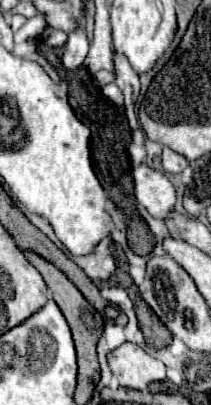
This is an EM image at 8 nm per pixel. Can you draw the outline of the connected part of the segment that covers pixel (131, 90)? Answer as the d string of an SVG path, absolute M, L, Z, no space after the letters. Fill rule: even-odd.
M114 51L114 69L116 69L116 85L122 89L124 93L124 103L126 103L126 115L130 121L130 127L136 129L136 115L134 115L134 103L138 99L140 93L140 81L138 81L138 73L130 67L128 59L124 55L118 55Z

